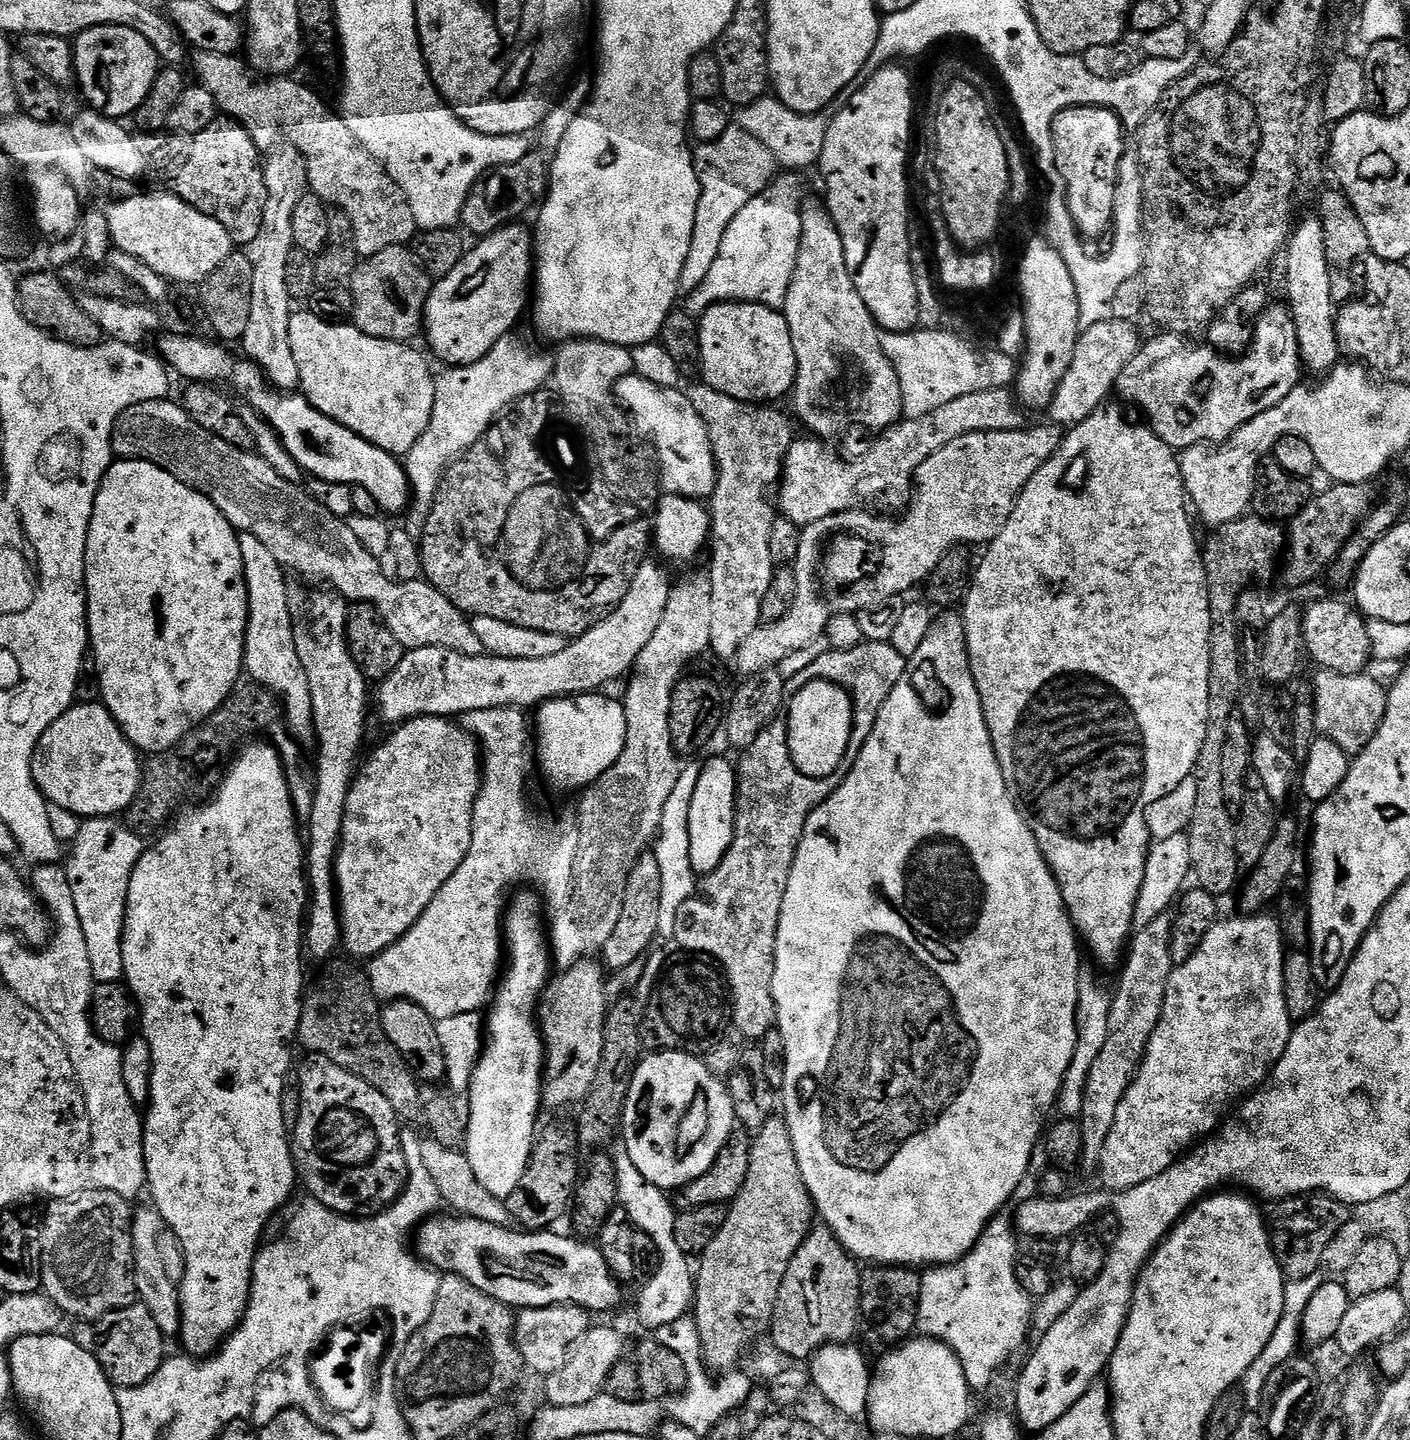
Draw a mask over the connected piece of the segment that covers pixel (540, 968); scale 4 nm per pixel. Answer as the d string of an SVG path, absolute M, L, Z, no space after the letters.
M528 892L522 893L513 904L511 901L502 924L502 936L506 941L506 971L495 989L494 1003L486 1016L486 1039L483 1041L480 1059L476 1063L466 1091L466 1155L470 1162L470 1170L474 1170L478 1182L482 1182L482 1186L486 1186L486 1190L490 1190L490 1194L494 1194L496 1199L507 1201L508 1197L519 1193L522 1174L526 1174L528 1159L532 1157L532 1145L538 1139L536 1119L539 1118L540 1112L542 1113L546 1045L541 1025L537 1017L536 1020L532 1017L532 1012L528 1008L535 1006L540 991L547 986L548 975L554 972L554 960L550 955L549 933L545 925L544 928L540 925L540 916L536 913L536 900Z

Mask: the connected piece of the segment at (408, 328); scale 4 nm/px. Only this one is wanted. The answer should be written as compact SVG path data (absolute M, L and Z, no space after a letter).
M402 244L386 246L386 250L378 250L378 254L361 259L359 263L357 263L355 270L352 271L350 277L350 287L352 289L351 319L354 321L358 330L362 330L374 338L382 338L383 340L399 340L401 342L415 341L415 336L417 335L419 337L422 332L422 325L424 323L424 308L428 304L428 295L432 292L433 283L433 277L428 275L428 271L425 270L424 267L420 264L419 260L416 259L416 253L412 251L411 247Z

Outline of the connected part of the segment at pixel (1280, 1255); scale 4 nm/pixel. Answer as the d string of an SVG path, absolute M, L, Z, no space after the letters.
M1314 1192L1303 1196L1287 1196L1275 1205L1276 1208L1270 1212L1270 1239L1272 1249L1276 1255L1278 1266L1284 1272L1288 1280L1301 1280L1310 1274L1320 1272L1322 1268L1322 1253L1325 1252L1330 1238L1338 1234L1342 1226L1346 1226L1348 1220L1353 1219L1354 1212L1349 1205L1343 1204L1335 1196L1330 1196L1322 1192Z

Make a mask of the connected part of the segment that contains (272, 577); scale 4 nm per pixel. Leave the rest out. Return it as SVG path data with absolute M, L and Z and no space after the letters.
M244 534L240 536L240 545L242 546L242 562L244 563L244 577L246 578L246 590L248 591L248 625L246 626L246 642L244 643L244 666L249 676L255 683L266 686L271 692L278 697L284 706L283 719L286 721L286 727L293 736L297 738L311 737L314 732L312 722L312 703L310 702L310 682L306 682L306 670L302 670L302 661L298 658L298 650L294 650L294 634L292 633L292 615L288 609L288 589L289 581L284 581L286 577L285 569L281 568L279 562L274 558L274 554L270 554L270 550L266 550L266 546L262 546L262 542L258 542L258 538Z

